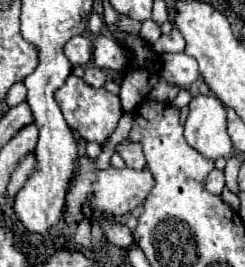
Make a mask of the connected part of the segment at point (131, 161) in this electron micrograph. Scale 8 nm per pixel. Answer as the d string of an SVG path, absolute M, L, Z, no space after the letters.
M124 141L124 143L118 145L118 153L124 157L124 161L126 161L126 165L130 169L138 169L140 171L140 169L146 167L146 159L144 159L144 153L140 151L138 143Z

